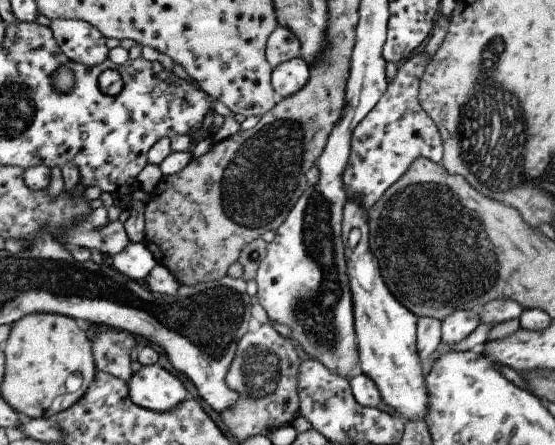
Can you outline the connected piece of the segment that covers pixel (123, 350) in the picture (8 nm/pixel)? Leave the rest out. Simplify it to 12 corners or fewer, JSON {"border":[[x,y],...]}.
{"border":[[89,329],[96,369],[128,383],[133,335]]}

